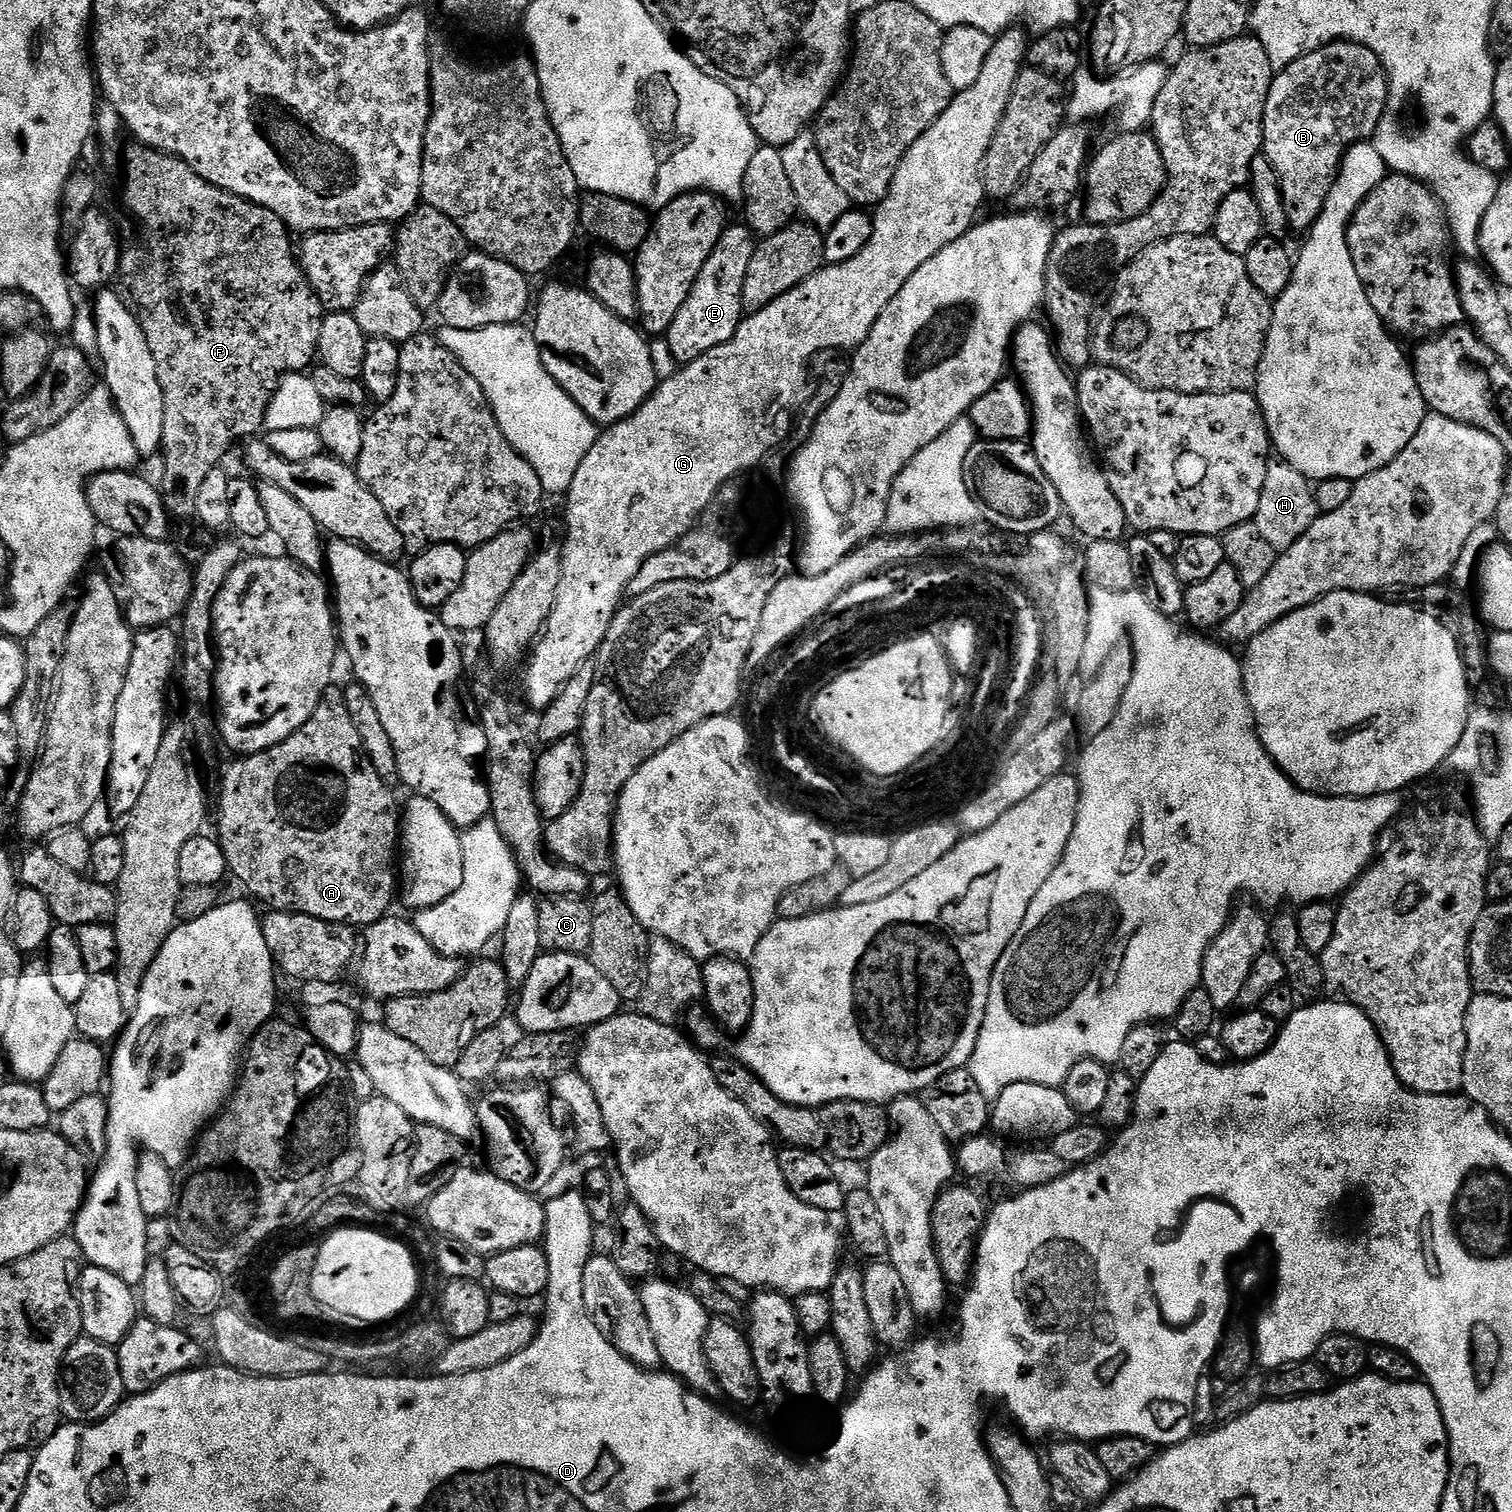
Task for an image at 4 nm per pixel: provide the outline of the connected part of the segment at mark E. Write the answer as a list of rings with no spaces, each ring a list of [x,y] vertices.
[[[729,223],[724,229],[714,254],[706,258],[702,274],[698,274],[682,310],[678,310],[678,318],[674,318],[666,333],[668,348],[680,359],[681,365],[702,358],[702,354],[714,350],[714,346],[730,342],[746,315],[742,286],[746,282],[746,270],[750,270],[750,258],[754,258],[758,240],[747,223],[739,223]]]

